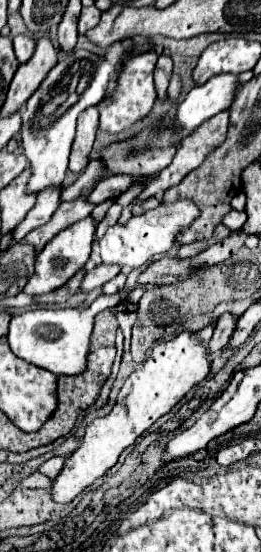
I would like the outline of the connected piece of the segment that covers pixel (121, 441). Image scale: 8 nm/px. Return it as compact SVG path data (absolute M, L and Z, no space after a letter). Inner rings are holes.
M181 332L173 340L159 340L153 346L151 356L147 358L145 366L135 370L123 384L119 392L119 400L111 414L103 418L95 418L85 432L83 444L65 460L63 470L53 480L51 496L59 504L71 502L77 494L81 494L87 486L91 486L97 478L101 478L109 468L117 464L119 454L133 444L143 430L153 426L155 420L159 420L163 414L167 414L193 386L197 386L201 380L209 374L209 356L205 352L205 346L197 342L197 334L193 332Z

